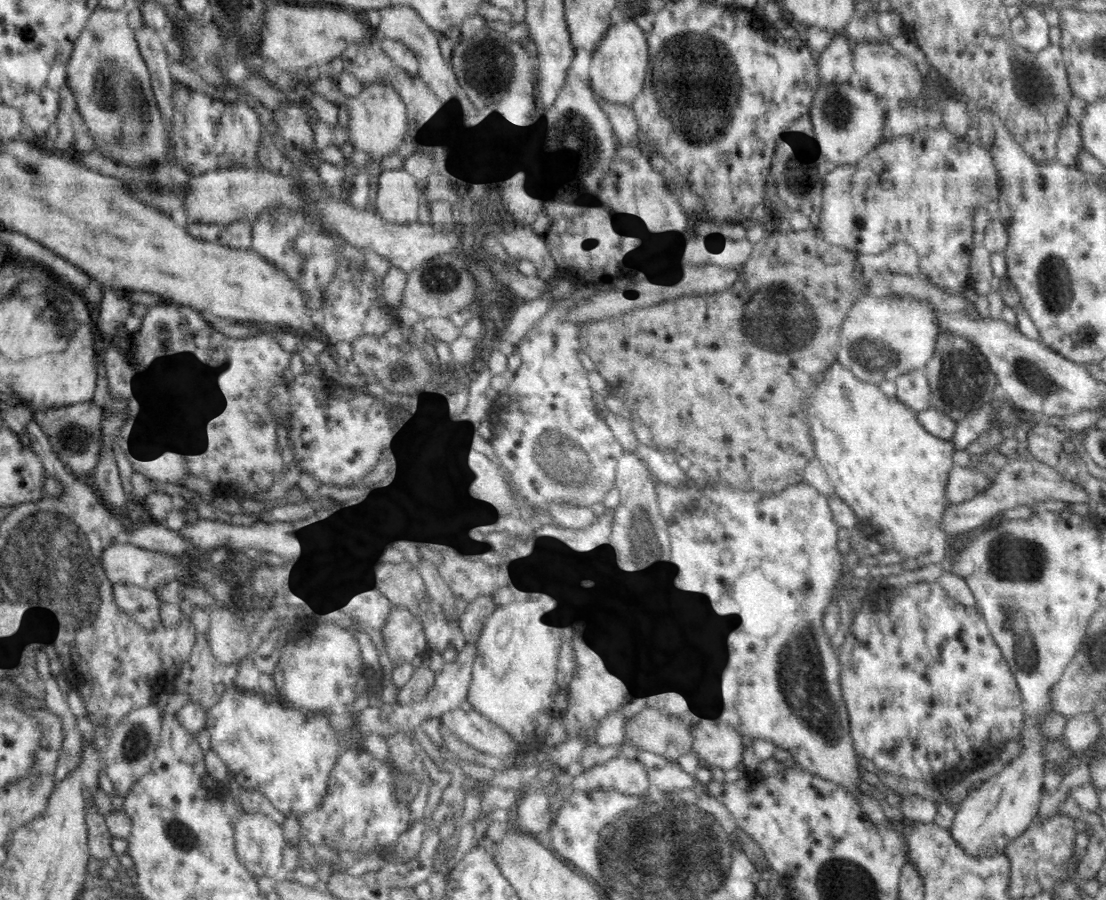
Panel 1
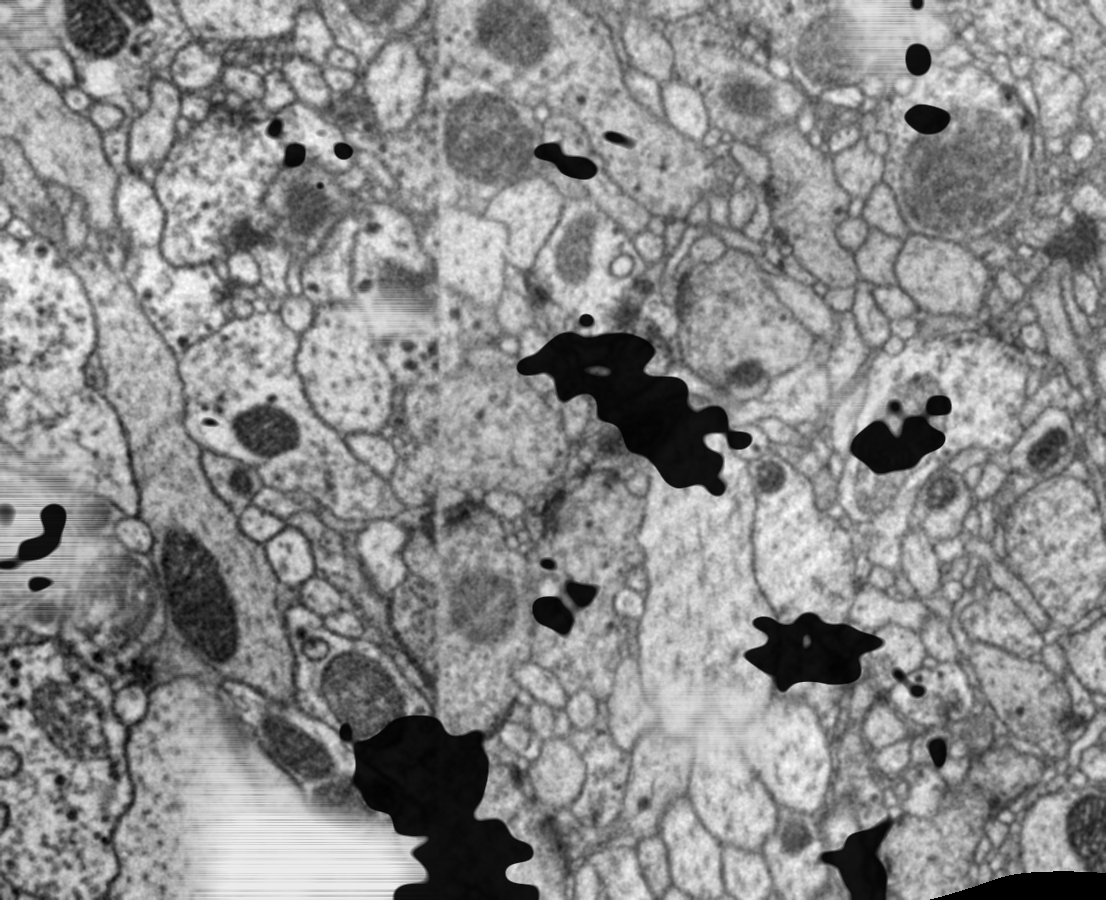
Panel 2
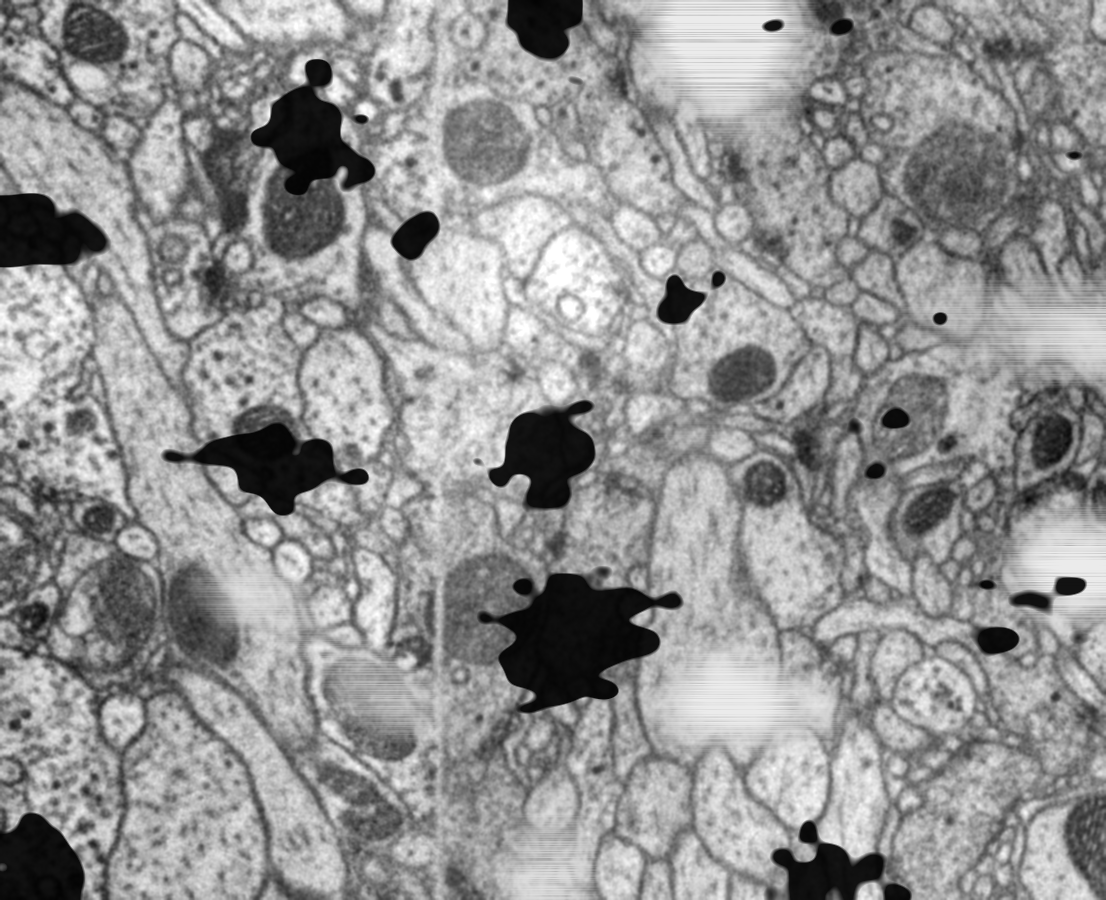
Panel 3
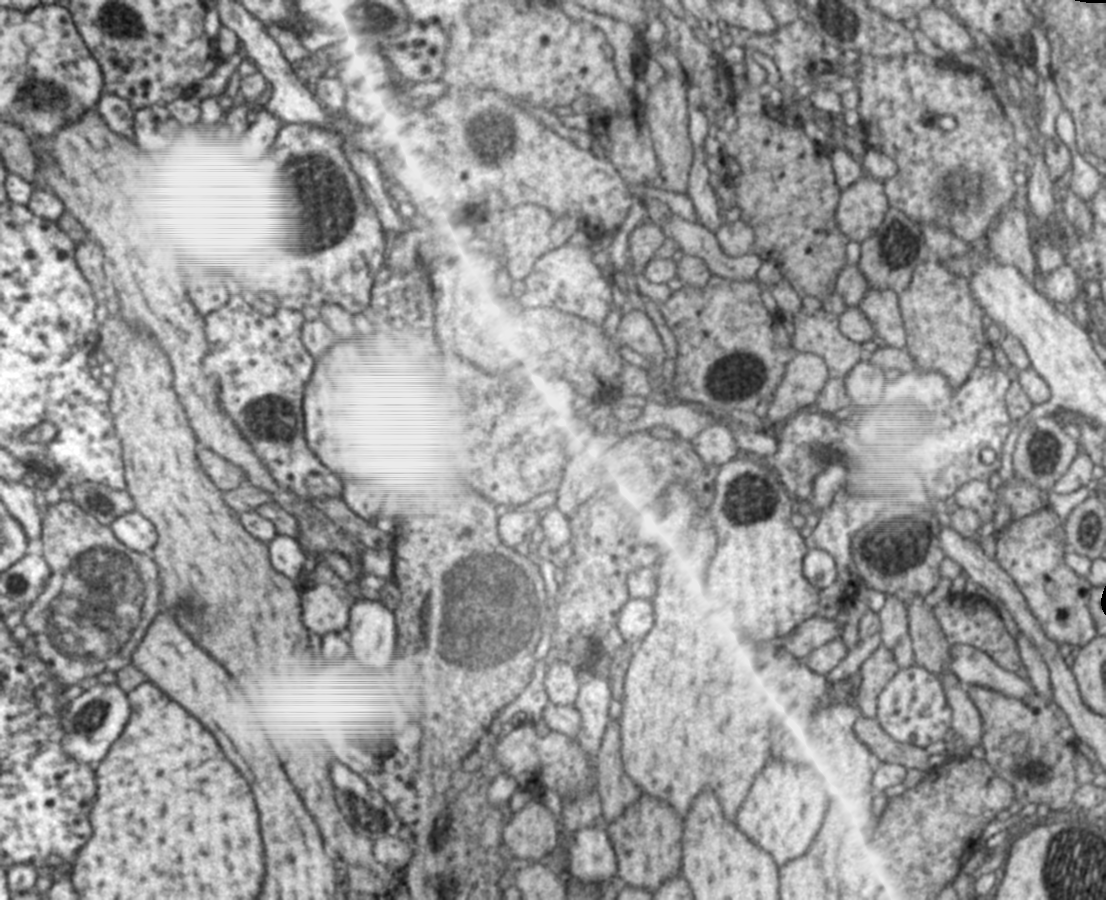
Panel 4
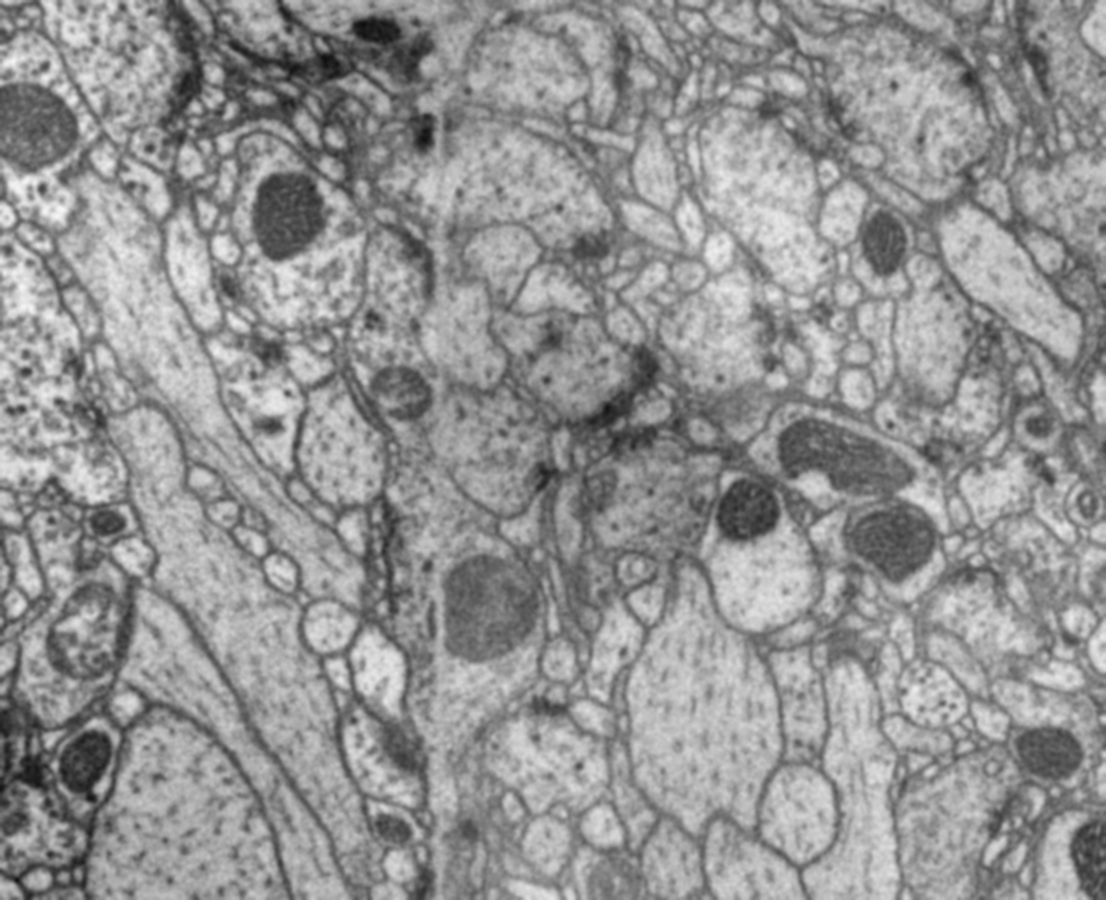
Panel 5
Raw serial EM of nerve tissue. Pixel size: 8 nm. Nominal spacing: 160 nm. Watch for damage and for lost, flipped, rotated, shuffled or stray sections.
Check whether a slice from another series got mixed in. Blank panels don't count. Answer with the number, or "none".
1

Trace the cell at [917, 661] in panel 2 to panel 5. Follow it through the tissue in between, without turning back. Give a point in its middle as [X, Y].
[891, 664]

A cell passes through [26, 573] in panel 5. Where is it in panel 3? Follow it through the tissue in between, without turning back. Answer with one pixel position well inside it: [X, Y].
[22, 505]

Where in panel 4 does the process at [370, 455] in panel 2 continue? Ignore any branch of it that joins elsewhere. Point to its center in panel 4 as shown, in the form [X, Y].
[364, 499]

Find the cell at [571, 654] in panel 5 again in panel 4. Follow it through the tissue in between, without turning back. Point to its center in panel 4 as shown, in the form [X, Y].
[563, 688]

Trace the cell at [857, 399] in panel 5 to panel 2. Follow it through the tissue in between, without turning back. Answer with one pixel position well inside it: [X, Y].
[876, 329]

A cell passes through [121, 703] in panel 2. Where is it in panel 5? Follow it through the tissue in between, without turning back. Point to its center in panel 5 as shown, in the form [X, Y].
[84, 763]

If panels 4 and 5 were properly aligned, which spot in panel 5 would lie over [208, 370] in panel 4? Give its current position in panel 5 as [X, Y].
[200, 383]

